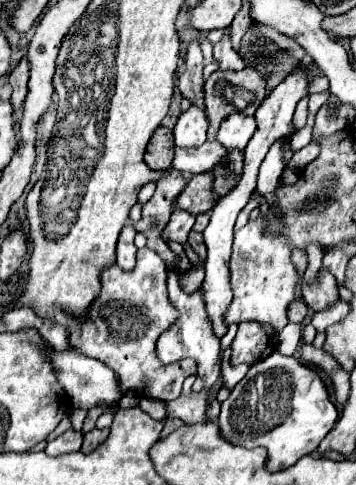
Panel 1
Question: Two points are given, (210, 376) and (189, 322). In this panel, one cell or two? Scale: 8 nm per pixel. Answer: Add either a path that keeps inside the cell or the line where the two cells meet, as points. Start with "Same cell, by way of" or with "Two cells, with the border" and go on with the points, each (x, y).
Same cell, by way of (207, 352)

